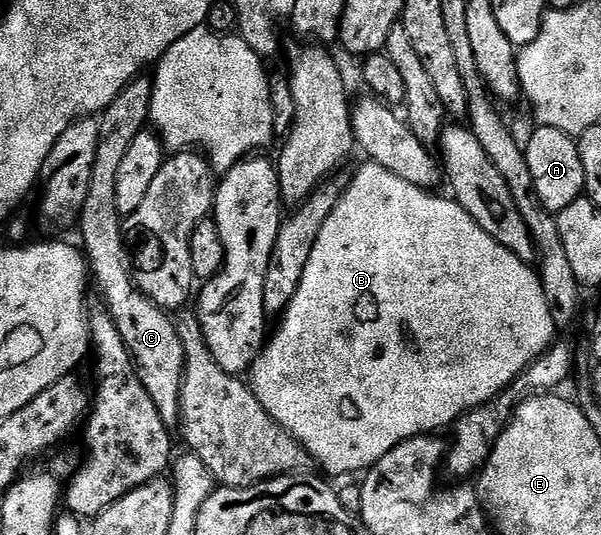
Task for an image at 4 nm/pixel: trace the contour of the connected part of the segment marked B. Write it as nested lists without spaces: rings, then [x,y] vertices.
[[[370,162],[364,163],[364,165],[364,168],[355,177],[353,175],[350,177],[347,191],[339,199],[339,204],[331,211],[327,221],[321,226],[321,234],[317,234],[317,242],[313,246],[313,254],[309,254],[309,262],[305,265],[305,274],[301,274],[301,286],[297,286],[297,294],[293,294],[293,300],[289,302],[289,306],[283,311],[283,315],[278,321],[278,324],[280,324],[279,329],[275,332],[275,337],[272,340],[270,337],[266,341],[263,351],[255,359],[254,368],[249,373],[249,383],[255,392],[257,402],[261,402],[261,406],[265,406],[267,413],[283,429],[290,432],[297,443],[303,445],[303,449],[307,451],[308,457],[312,461],[316,460],[324,468],[324,470],[322,469],[324,473],[332,472],[335,476],[347,476],[350,472],[359,472],[358,474],[366,473],[367,469],[373,467],[381,458],[385,458],[385,454],[389,454],[389,450],[393,450],[401,442],[405,442],[409,438],[417,438],[418,436],[442,433],[442,428],[450,429],[460,416],[473,411],[474,408],[480,408],[482,404],[487,404],[489,401],[494,400],[499,393],[504,392],[506,388],[510,388],[513,381],[534,360],[538,360],[551,347],[556,339],[555,332],[557,333],[557,325],[553,314],[549,310],[549,302],[545,302],[543,284],[539,280],[539,273],[532,265],[525,263],[521,258],[517,258],[517,254],[505,250],[505,246],[501,246],[501,242],[497,242],[497,238],[489,238],[489,234],[485,234],[485,230],[481,230],[481,226],[477,226],[477,222],[473,222],[473,218],[469,218],[469,214],[465,214],[465,210],[454,198],[448,198],[446,195],[444,195],[445,197],[435,196],[439,194],[432,194],[425,188],[409,186],[409,182],[405,182],[405,178],[397,178],[397,174],[389,174],[389,170],[385,170],[385,166],[377,166]]]

